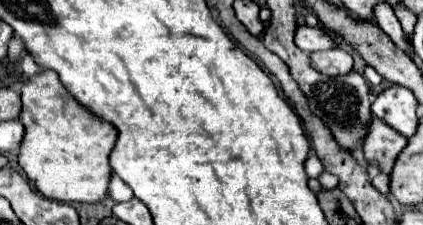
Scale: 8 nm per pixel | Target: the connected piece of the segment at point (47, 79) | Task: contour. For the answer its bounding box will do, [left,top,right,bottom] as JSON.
[18,71,118,203]

